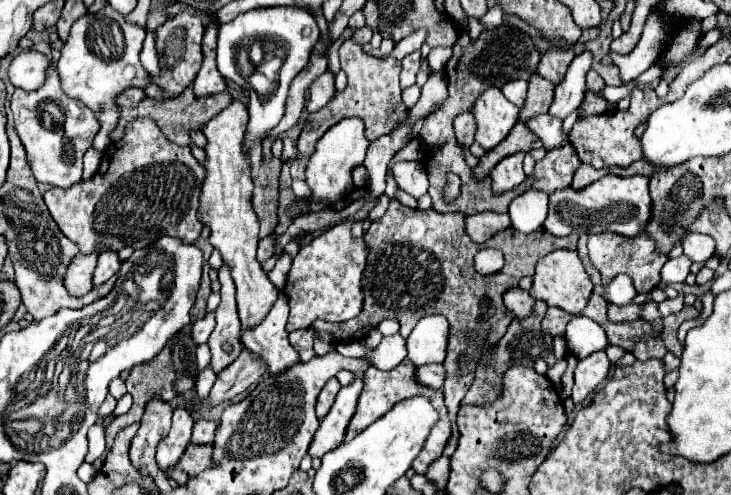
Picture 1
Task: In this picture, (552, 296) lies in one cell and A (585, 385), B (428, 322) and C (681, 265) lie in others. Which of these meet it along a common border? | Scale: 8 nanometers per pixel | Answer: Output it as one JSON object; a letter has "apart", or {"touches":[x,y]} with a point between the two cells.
{"A":"apart","B":"apart","C":"apart"}

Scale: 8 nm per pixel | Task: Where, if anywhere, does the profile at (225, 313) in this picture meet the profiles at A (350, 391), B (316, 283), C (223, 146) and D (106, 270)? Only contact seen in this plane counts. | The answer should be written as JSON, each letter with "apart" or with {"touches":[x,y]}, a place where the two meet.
{"A":"apart","B":"apart","C":{"touches":[235,293]},"D":"apart"}

